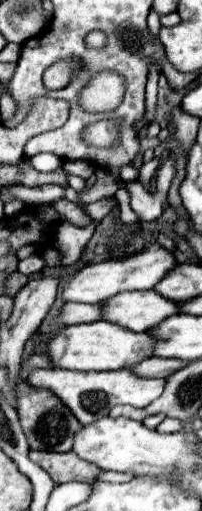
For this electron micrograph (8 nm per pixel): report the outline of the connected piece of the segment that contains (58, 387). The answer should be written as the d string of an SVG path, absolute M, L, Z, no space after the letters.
M33 369L27 377L27 383L33 389L47 389L51 391L69 411L81 421L81 425L87 425L89 421L95 421L97 417L109 415L109 409L115 405L131 405L131 407L147 407L151 401L155 401L161 395L161 389L165 387L163 379L141 379L127 369L121 371L65 371L65 369Z

